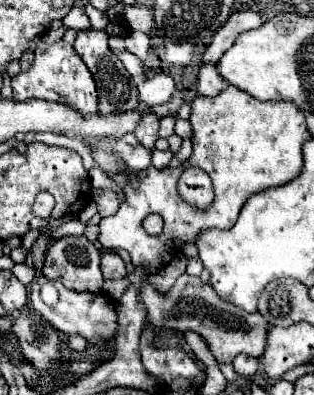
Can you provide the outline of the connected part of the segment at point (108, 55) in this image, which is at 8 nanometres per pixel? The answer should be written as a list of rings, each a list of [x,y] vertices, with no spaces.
[[[81,30],[77,32],[75,38],[75,52],[81,56],[81,60],[87,64],[89,72],[93,74],[97,92],[99,92],[99,114],[115,114],[115,112],[129,112],[135,110],[139,104],[139,96],[137,96],[137,86],[131,80],[131,74],[123,68],[123,64],[119,62],[117,56],[113,56],[113,52],[109,50],[107,44],[109,34],[105,30]]]

